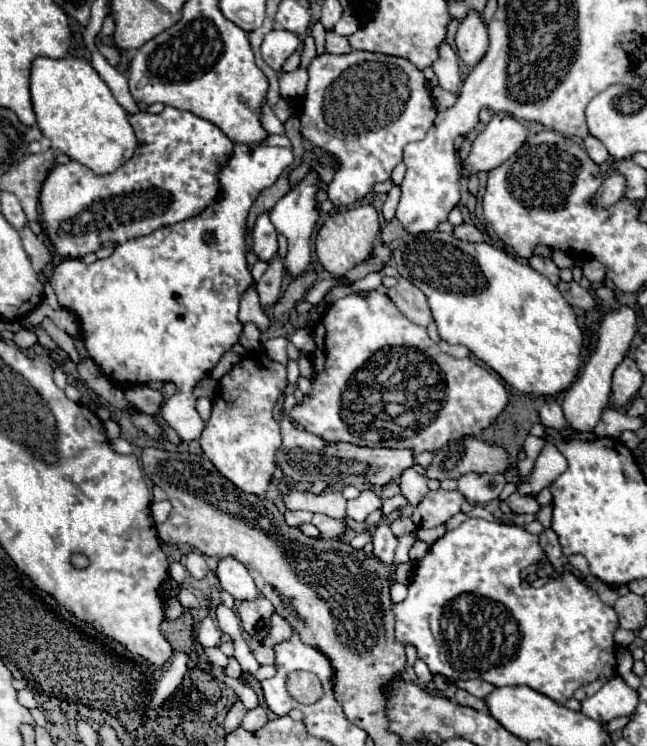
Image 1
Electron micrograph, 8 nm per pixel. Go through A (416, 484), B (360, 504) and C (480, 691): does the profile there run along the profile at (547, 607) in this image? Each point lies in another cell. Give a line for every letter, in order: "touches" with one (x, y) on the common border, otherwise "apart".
A: apart
B: apart
C: touches (478, 679)

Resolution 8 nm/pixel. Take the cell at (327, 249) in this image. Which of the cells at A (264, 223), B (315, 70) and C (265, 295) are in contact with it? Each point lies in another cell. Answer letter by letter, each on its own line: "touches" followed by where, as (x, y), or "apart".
A: apart
B: touches (350, 206)
C: apart

